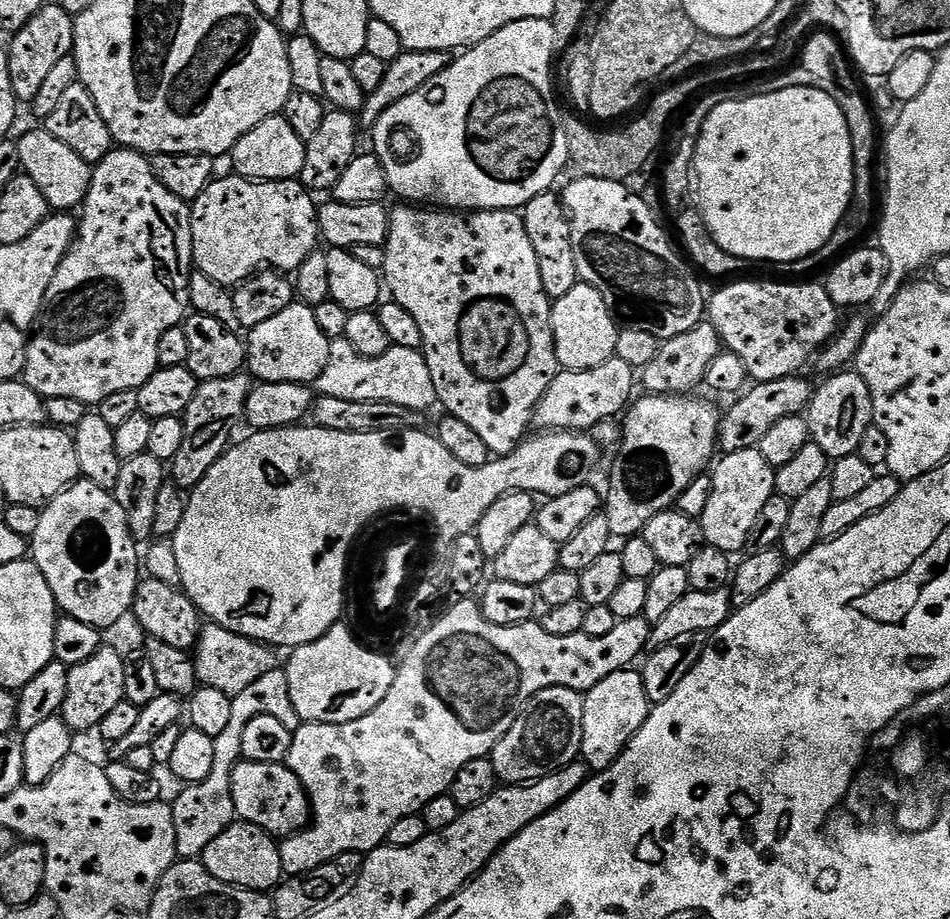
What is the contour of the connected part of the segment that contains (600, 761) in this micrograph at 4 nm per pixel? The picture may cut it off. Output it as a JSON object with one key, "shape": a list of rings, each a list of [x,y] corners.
{"shape":[[[623,668],[610,678],[602,678],[598,686],[584,693],[582,710],[582,746],[579,759],[587,764],[593,773],[605,772],[627,748],[628,744],[642,730],[650,705],[646,698],[646,686],[639,671]]]}

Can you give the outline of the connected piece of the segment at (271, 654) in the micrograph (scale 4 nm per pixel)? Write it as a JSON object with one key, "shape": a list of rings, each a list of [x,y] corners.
{"shape":[[[205,623],[200,630],[200,640],[194,649],[196,679],[203,687],[222,690],[222,694],[233,697],[242,694],[246,686],[258,682],[262,674],[278,667],[277,653],[269,645],[259,644],[236,632],[226,630],[221,624]]]}

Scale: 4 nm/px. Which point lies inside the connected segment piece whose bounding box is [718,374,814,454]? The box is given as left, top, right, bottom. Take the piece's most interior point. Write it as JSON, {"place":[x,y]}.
{"place":[763,404]}

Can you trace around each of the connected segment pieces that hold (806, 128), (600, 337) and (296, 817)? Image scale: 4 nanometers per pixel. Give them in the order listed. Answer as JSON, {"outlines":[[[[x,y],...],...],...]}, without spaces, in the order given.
{"outlines":[[[[787,88],[777,92],[760,92],[755,95],[748,96],[745,100],[733,98],[730,102],[718,106],[718,110],[714,110],[710,114],[710,118],[706,118],[704,129],[696,136],[694,163],[700,167],[700,176],[694,181],[694,188],[704,188],[704,209],[700,212],[708,212],[708,217],[704,220],[708,232],[714,238],[714,242],[718,242],[718,246],[722,246],[722,250],[734,254],[739,260],[749,262],[768,260],[769,265],[787,266],[822,250],[822,246],[826,246],[826,242],[830,242],[834,230],[838,230],[838,226],[844,221],[844,215],[852,207],[852,191],[856,185],[854,150],[850,142],[850,130],[846,118],[842,114],[838,102],[834,102],[834,98],[830,98],[830,94],[817,88]]],[[[577,282],[570,294],[562,294],[562,298],[553,303],[552,337],[563,371],[594,370],[594,366],[602,366],[602,362],[613,359],[619,333],[617,317],[594,286]]],[[[241,759],[234,766],[230,786],[234,794],[234,810],[243,823],[266,830],[274,838],[287,838],[304,831],[313,819],[312,801],[304,783],[288,769],[287,763],[267,764]]]]}

